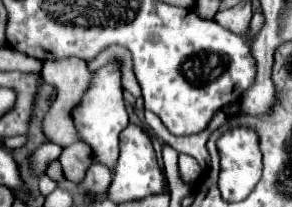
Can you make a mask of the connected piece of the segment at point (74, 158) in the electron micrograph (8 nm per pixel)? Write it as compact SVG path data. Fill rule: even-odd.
M73 142L63 148L59 162L63 166L67 180L79 184L85 178L85 170L91 162L91 148L85 142Z

